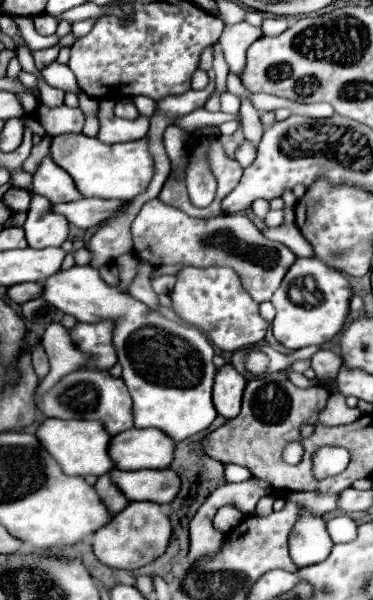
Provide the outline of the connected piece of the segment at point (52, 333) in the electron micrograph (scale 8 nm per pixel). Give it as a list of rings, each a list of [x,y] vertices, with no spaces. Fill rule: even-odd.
[[[50,324],[42,336],[42,344],[46,348],[46,354],[50,358],[50,372],[48,376],[38,384],[38,394],[46,392],[56,384],[62,376],[74,372],[76,368],[82,368],[88,360],[90,354],[80,352],[72,340],[70,334],[66,334],[66,328],[60,324]]]

